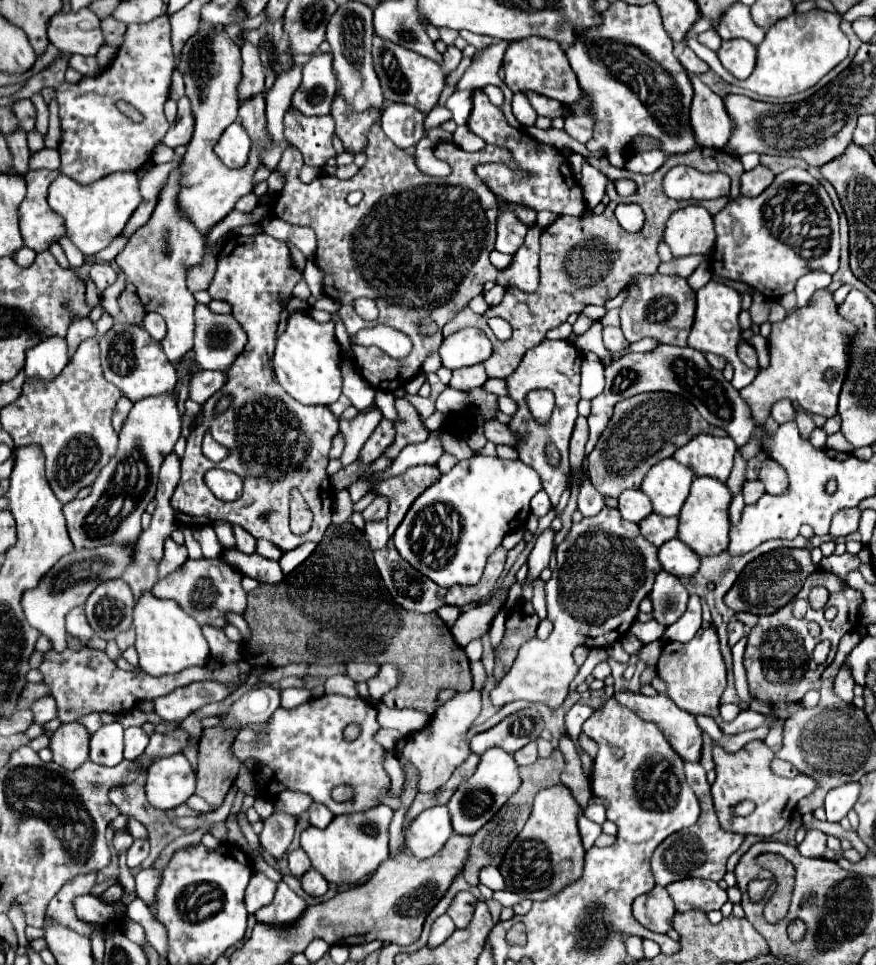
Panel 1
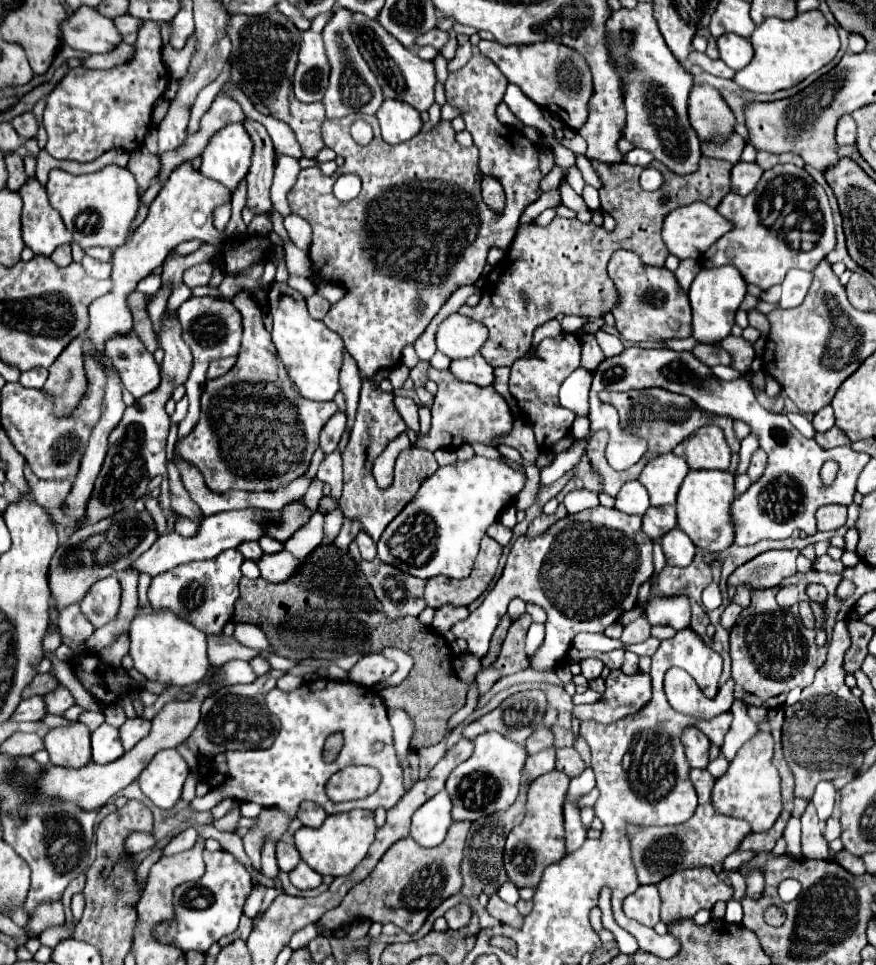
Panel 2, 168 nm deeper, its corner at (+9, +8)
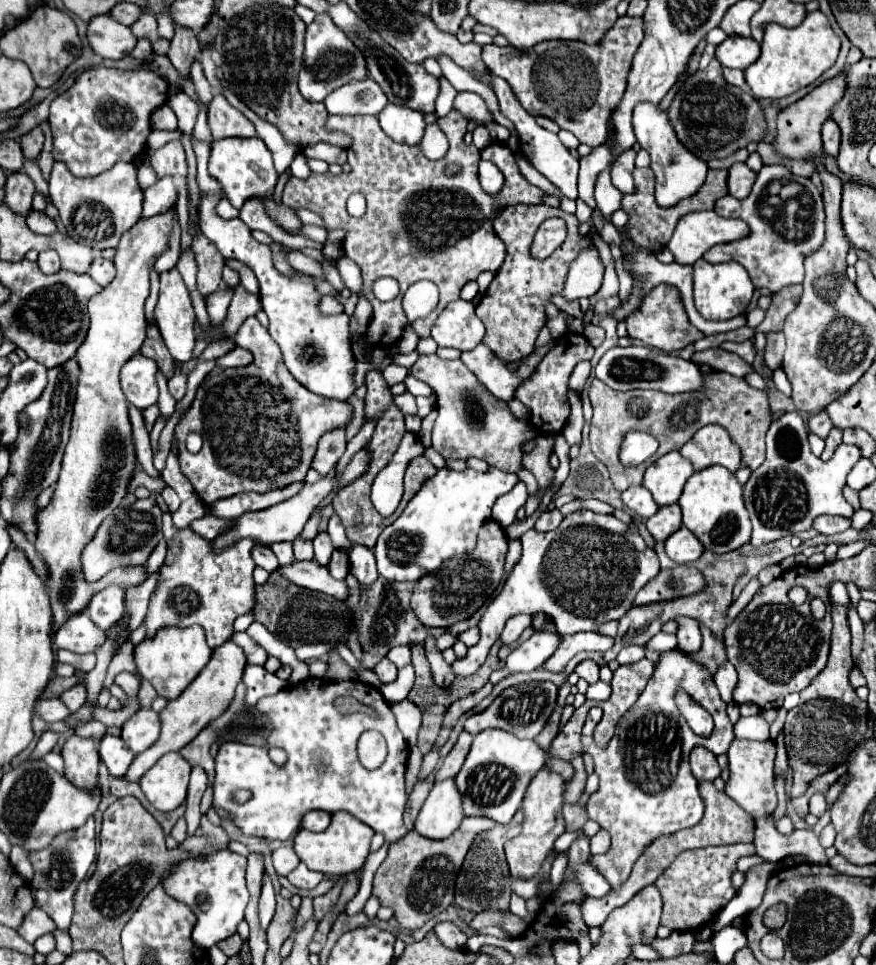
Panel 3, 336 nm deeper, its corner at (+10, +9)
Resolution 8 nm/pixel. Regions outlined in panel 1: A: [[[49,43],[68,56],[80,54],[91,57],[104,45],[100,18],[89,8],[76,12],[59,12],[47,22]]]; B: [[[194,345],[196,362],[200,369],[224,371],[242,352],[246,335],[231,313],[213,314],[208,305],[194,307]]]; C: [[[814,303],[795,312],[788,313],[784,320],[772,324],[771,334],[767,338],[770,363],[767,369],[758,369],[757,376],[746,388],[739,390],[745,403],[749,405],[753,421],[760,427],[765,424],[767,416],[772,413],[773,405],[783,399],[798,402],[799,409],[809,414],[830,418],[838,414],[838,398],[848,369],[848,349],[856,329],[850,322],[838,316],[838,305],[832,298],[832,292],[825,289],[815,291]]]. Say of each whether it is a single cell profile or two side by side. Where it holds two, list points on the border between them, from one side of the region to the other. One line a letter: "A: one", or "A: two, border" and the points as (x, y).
A: one
B: one
C: one

